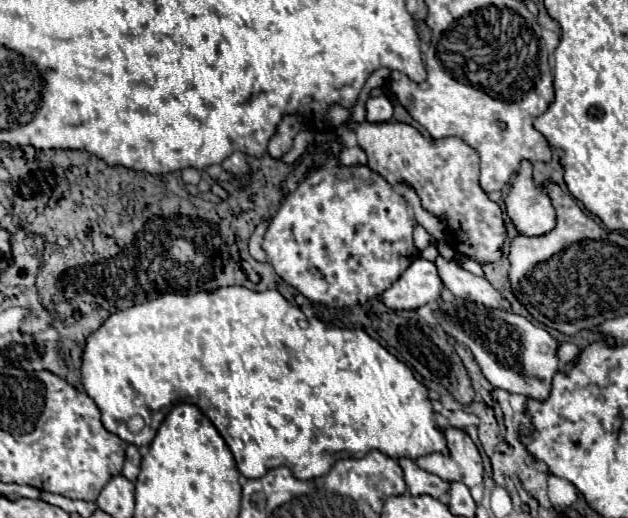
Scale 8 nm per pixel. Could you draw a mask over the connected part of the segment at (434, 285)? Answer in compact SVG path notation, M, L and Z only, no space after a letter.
M417 258L411 266L387 288L377 296L379 302L393 310L415 310L427 302L439 300L443 284L437 276L437 268L433 262Z

